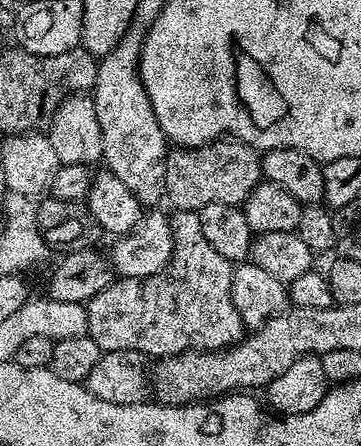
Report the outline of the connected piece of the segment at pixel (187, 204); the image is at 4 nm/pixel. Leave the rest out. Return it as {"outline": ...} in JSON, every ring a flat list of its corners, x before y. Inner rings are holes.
{"outline":[[215,141,213,143,205,143,202,147,179,147,171,150,166,157,166,193,165,198,170,199,171,208,180,211,201,211,204,205,212,205,213,203,223,203,224,205,239,206,248,197,248,193,252,193,252,189,256,189,258,183,263,182,262,178,262,160,259,152,253,147,249,147,247,143,237,141]]}

